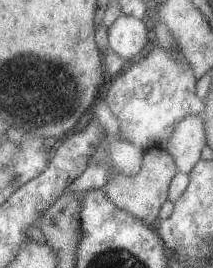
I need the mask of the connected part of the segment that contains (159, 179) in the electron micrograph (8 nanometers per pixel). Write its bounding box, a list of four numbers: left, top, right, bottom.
[102,146,177,226]

